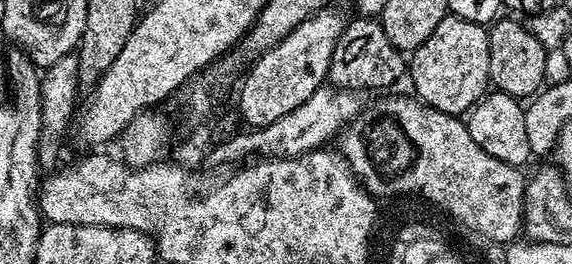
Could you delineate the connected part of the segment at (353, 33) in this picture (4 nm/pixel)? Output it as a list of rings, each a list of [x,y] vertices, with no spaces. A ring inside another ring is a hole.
[[[355,18],[343,29],[341,38],[336,40],[333,58],[329,62],[327,80],[332,88],[345,88],[348,92],[363,94],[366,88],[387,88],[405,76],[405,56],[398,48],[394,48],[385,34],[382,23],[375,18]]]

